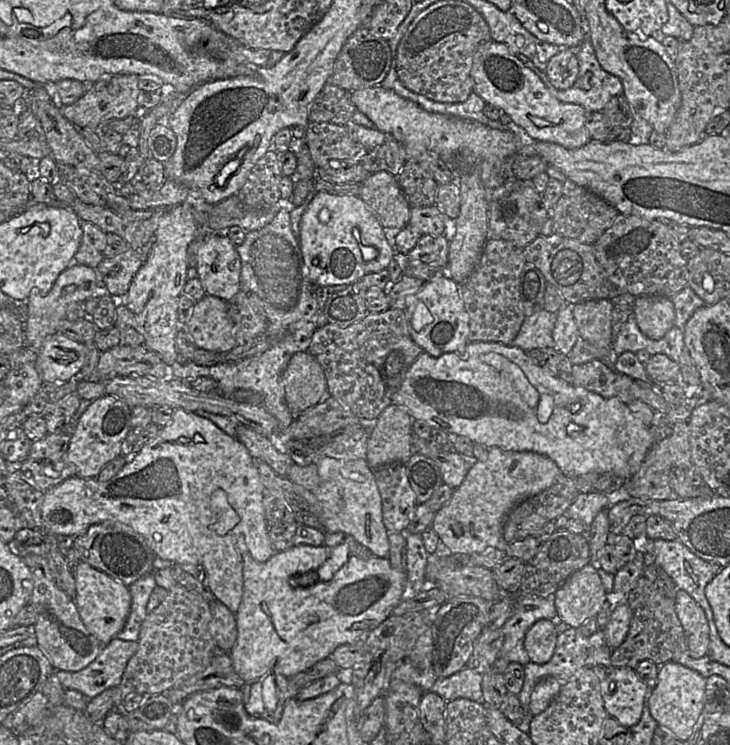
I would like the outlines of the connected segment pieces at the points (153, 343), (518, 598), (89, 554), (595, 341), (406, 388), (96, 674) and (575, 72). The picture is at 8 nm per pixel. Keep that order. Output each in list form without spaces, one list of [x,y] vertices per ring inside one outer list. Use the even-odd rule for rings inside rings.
[[[182,205],[148,210],[162,210],[161,218],[155,232],[154,243],[144,263],[133,277],[126,294],[127,308],[135,315],[140,331],[145,338],[145,346],[155,352],[166,365],[172,366],[174,362],[177,362],[178,355],[175,346],[176,334],[183,326],[178,320],[178,304],[184,286],[188,281],[188,247],[200,237],[200,233],[203,233],[203,231],[201,231],[192,214],[185,210]]]
[[[501,589],[501,597],[503,596],[514,596],[515,608],[513,615],[501,627],[504,644],[498,653],[498,658],[525,665],[530,662],[524,646],[525,635],[538,620],[550,620],[558,615],[555,596],[538,597],[527,593],[509,594]]]
[[[103,522],[91,525],[84,535],[74,538],[73,549],[82,562],[128,587],[141,577],[155,571],[153,561],[156,555],[145,539],[132,528],[121,523]]]
[[[608,299],[588,300],[576,304],[574,306],[574,319],[577,324],[579,335],[595,346],[601,353],[602,362],[606,362],[610,367],[613,367],[617,355],[613,350],[612,339],[612,310],[614,304]]]
[[[469,342],[464,355],[448,352],[439,357],[433,357],[423,352],[407,371],[400,388],[393,395],[392,403],[405,408],[413,419],[422,420],[432,428],[441,429],[448,434],[466,436],[474,443],[485,445],[488,448],[498,447],[504,451],[536,452],[545,455],[557,464],[562,474],[573,478],[594,472],[598,474],[615,474],[621,478],[630,479],[639,471],[647,454],[654,445],[650,426],[644,425],[642,421],[631,412],[628,405],[618,398],[605,398],[581,386],[568,384],[559,376],[553,376],[542,368],[521,348],[499,342]]]
[[[116,637],[104,645],[97,658],[84,669],[76,672],[55,670],[54,674],[65,690],[76,690],[93,698],[120,684],[126,665],[137,649],[137,641]]]
[[[565,48],[554,55],[545,70],[551,83],[560,90],[567,90],[579,76],[577,48]]]

